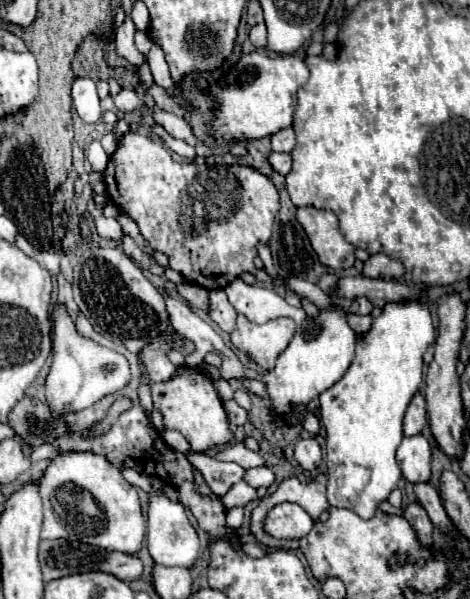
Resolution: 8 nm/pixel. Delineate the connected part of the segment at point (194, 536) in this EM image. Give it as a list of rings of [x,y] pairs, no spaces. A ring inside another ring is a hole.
[[[152,479],[154,491],[150,493],[150,511],[148,511],[148,551],[158,565],[168,565],[168,567],[186,567],[190,569],[194,561],[198,559],[200,551],[200,539],[196,529],[186,517],[184,505],[182,503],[172,503],[168,497],[160,493],[162,481]]]

